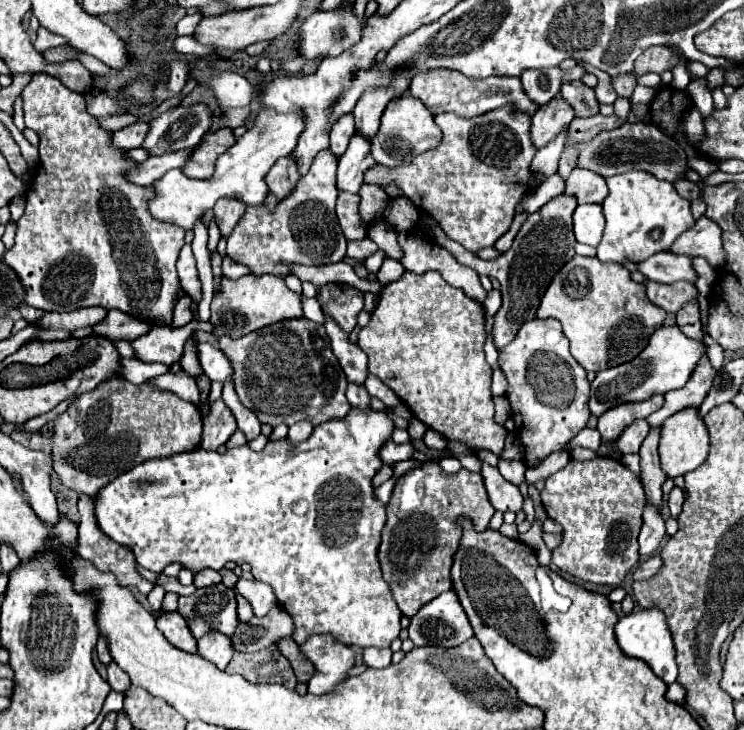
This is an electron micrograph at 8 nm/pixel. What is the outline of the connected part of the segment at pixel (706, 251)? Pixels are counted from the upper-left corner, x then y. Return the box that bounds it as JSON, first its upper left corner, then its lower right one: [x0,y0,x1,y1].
[669,217,725,271]

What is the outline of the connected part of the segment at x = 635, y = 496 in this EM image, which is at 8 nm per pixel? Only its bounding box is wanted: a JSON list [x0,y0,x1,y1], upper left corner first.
[541,457,645,587]

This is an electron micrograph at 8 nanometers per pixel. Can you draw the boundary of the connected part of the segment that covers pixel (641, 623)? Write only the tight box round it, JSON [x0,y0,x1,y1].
[615,607,677,685]

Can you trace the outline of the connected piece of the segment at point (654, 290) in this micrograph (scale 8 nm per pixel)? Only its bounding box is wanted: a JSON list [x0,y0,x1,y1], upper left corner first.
[645,281,697,313]

